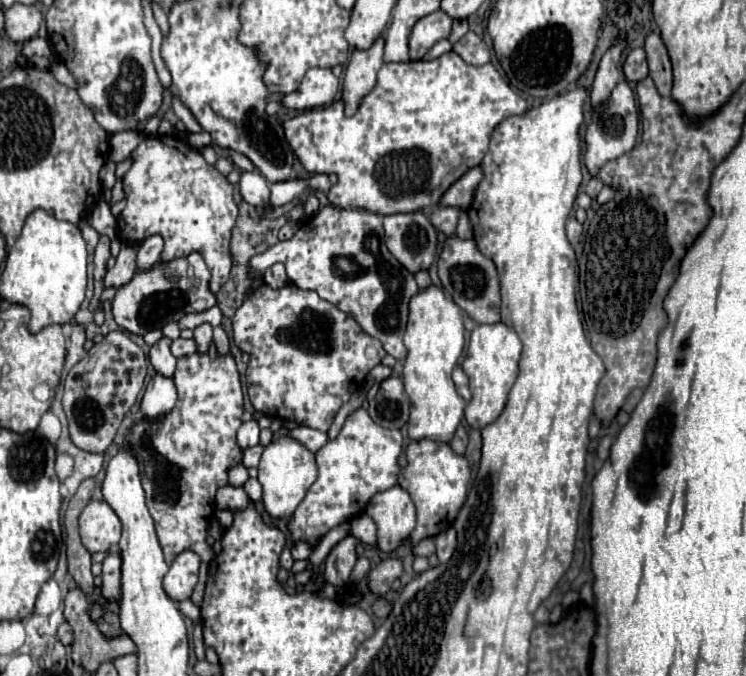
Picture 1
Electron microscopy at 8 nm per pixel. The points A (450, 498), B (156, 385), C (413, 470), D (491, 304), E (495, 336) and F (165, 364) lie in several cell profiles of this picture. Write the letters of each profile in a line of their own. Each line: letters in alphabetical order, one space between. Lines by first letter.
A C
B
D
E
F

